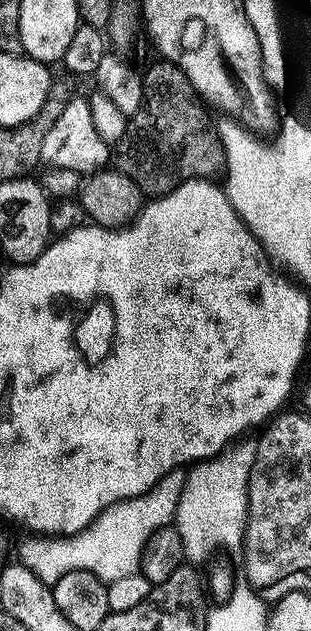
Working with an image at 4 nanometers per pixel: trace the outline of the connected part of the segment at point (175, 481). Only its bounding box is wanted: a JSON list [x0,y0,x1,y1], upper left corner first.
[17,471,183,587]

